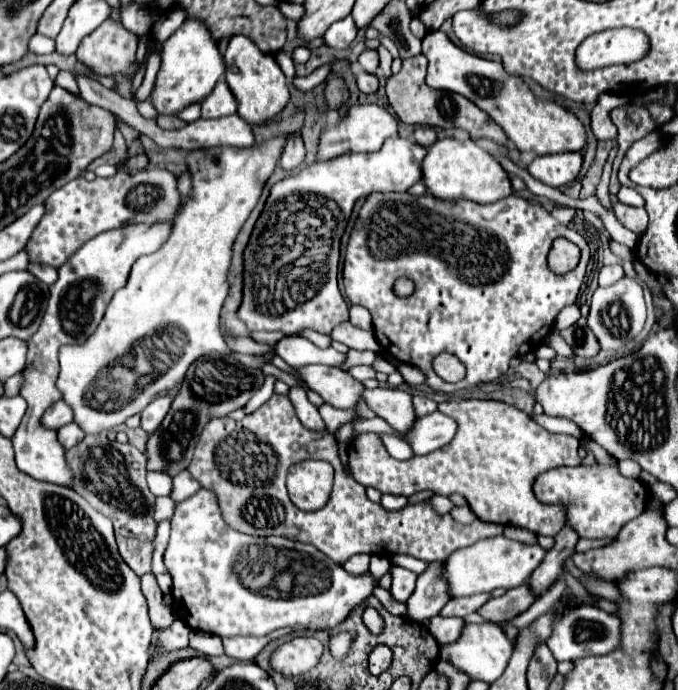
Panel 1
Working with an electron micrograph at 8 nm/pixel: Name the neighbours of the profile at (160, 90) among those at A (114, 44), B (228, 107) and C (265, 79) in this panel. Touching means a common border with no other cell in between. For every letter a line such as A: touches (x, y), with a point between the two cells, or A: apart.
A: apart
B: touches (212, 90)
C: touches (226, 66)

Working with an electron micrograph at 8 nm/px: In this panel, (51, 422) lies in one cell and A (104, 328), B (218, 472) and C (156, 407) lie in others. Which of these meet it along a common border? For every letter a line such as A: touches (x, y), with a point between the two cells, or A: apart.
A: touches (70, 407)
B: apart
C: apart

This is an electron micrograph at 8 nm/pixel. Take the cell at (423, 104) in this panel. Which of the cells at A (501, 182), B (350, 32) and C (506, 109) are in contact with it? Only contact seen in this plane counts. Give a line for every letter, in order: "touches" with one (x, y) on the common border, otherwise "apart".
A: touches (471, 138)
B: apart
C: touches (463, 96)

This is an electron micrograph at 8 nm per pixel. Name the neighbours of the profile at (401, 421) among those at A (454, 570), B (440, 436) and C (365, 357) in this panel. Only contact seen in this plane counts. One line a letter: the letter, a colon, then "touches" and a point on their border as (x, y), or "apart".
A: apart
B: touches (412, 426)
C: apart

